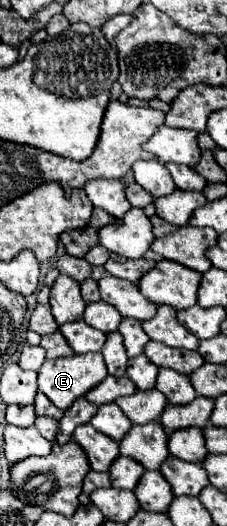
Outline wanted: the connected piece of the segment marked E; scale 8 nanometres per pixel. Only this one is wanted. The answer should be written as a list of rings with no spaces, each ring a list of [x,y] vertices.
[[[99,352],[45,360],[45,364],[39,370],[39,392],[43,392],[59,410],[67,410],[77,398],[85,396],[93,386],[97,386],[101,380],[105,380],[105,376],[107,376],[107,368],[105,368],[103,356]]]

